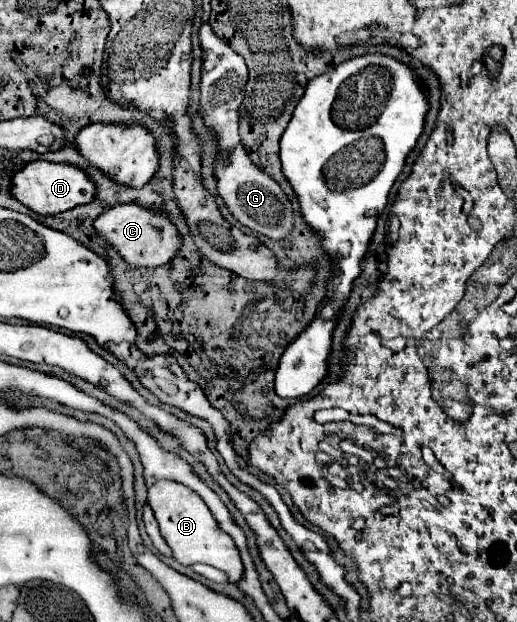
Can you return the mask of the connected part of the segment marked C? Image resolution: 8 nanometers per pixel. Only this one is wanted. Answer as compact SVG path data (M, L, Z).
M125 203L125 205L111 207L109 211L101 213L95 219L93 227L107 245L117 249L117 253L123 257L129 269L149 269L149 267L165 265L173 259L173 255L177 253L181 245L177 229L169 223L165 215L153 215L151 211L139 207L137 203Z

